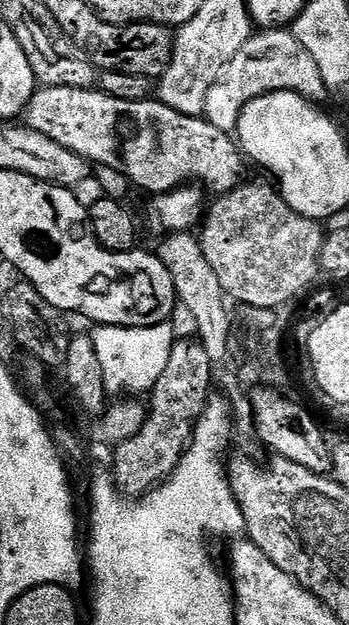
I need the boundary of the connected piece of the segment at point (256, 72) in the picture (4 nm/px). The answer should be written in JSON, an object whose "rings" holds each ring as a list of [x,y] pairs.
{"rings":[[[281,26],[254,31],[243,50],[239,50],[239,54],[235,54],[235,58],[227,62],[223,74],[219,74],[215,86],[211,86],[207,94],[204,119],[219,126],[219,130],[236,133],[243,106],[267,92],[298,92],[306,100],[314,102],[325,102],[321,100],[330,99],[331,96],[329,87],[323,82],[323,74],[319,74],[315,58],[311,58],[311,54],[303,50],[292,31]]]}

